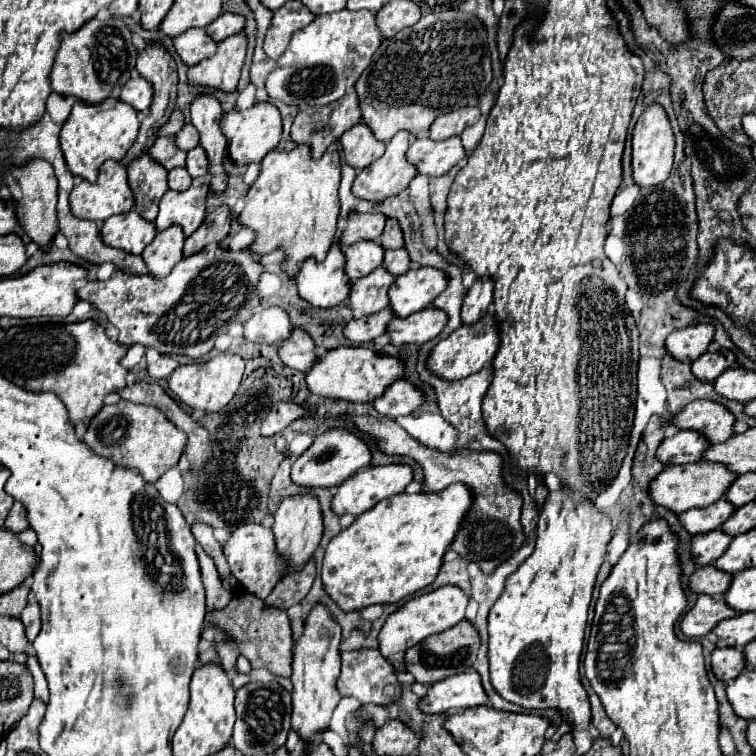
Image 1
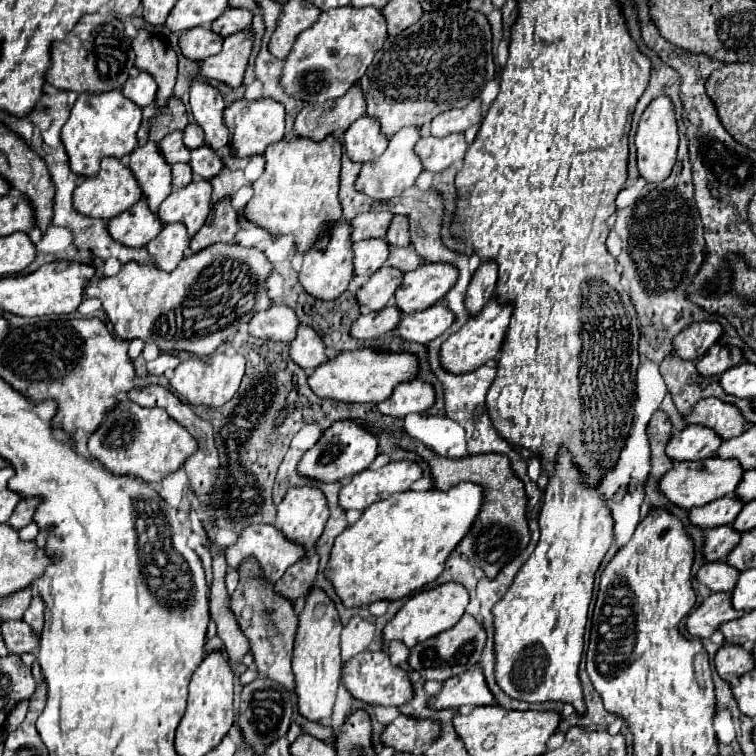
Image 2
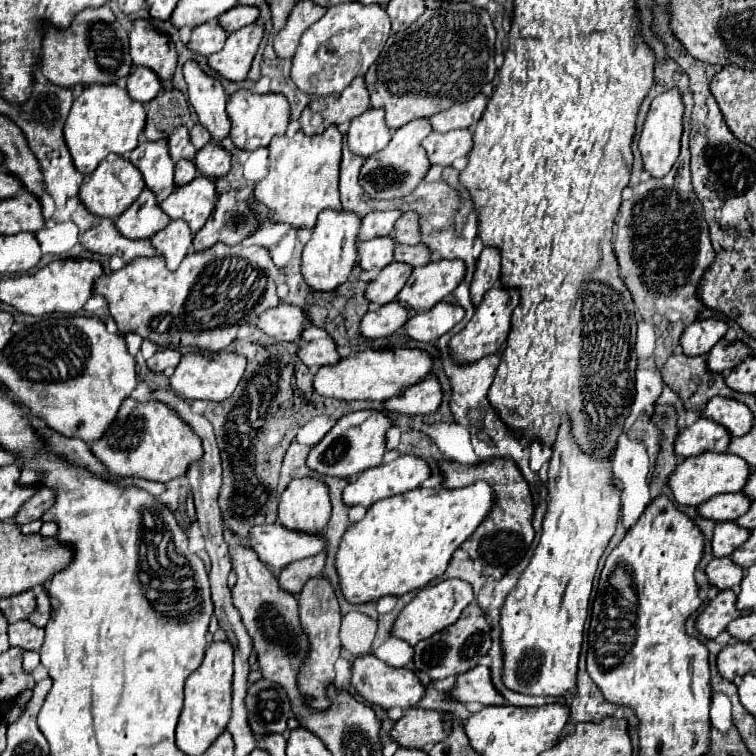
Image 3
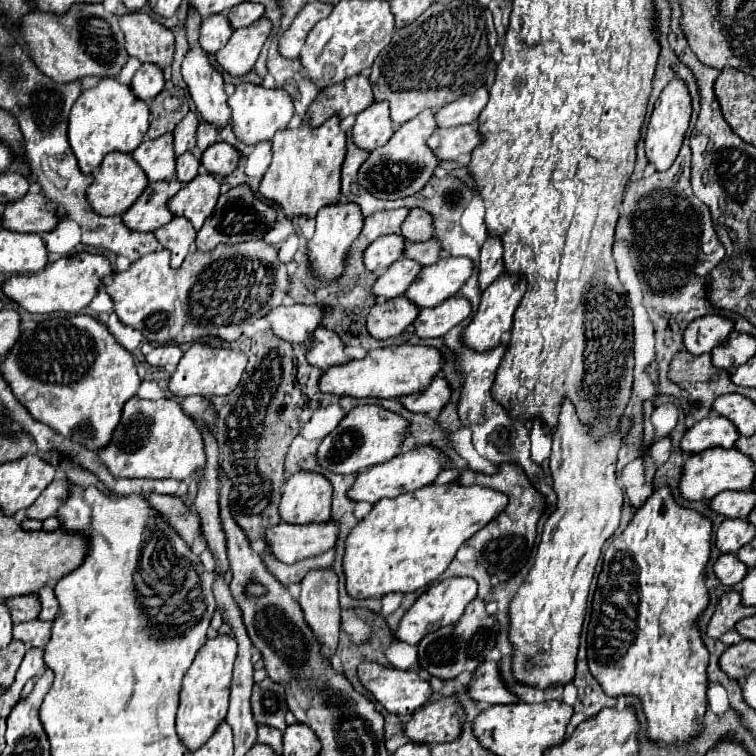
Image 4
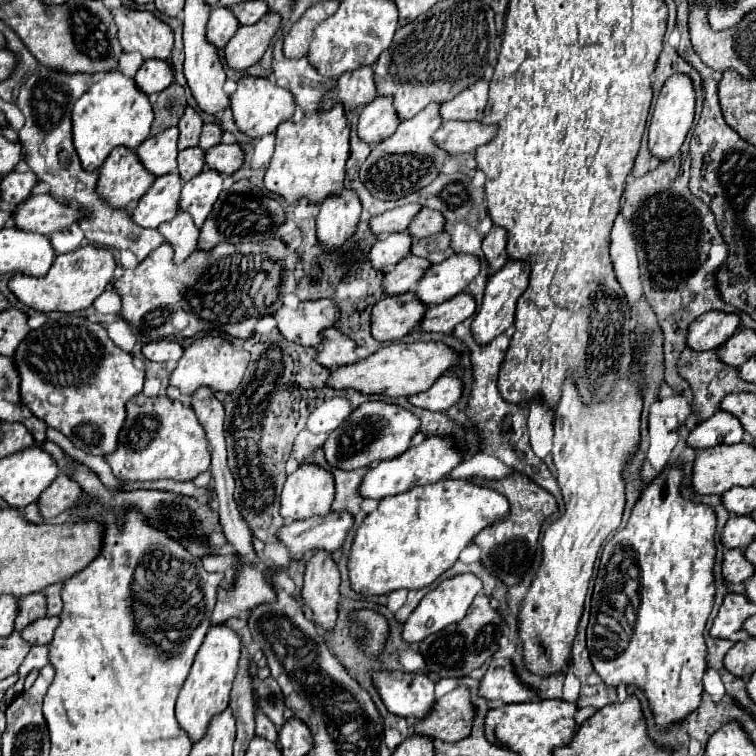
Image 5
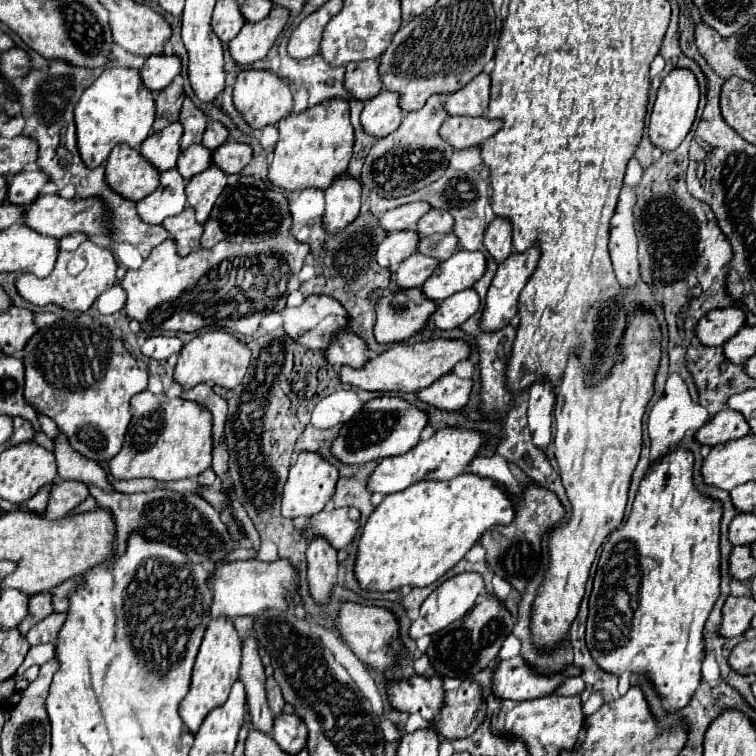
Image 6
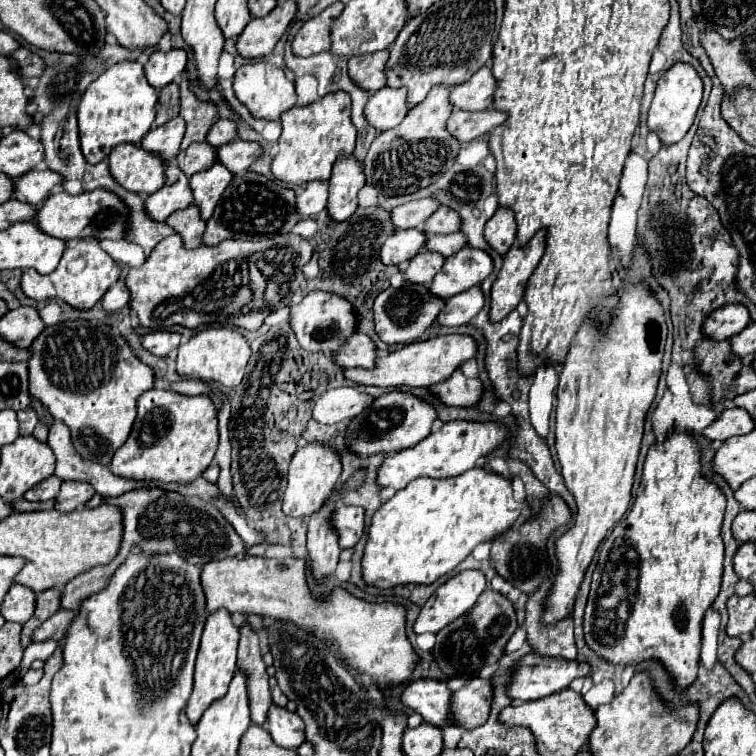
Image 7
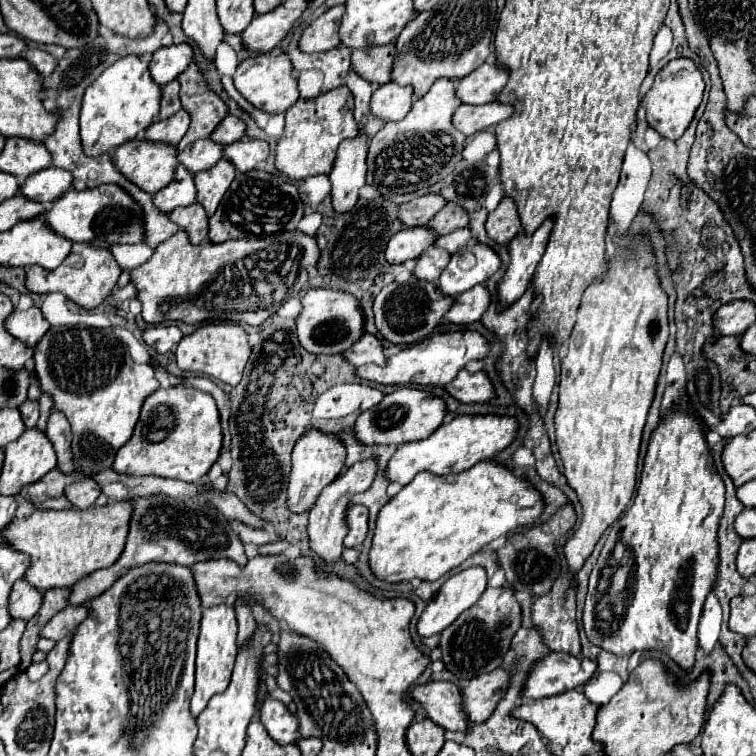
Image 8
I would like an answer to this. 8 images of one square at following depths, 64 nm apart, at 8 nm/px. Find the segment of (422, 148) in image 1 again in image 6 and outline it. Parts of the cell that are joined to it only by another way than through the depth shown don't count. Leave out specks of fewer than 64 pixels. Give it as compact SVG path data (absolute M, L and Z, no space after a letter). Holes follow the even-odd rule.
M448 116L440 128L440 136L446 138L454 148L468 148L482 144L486 138L496 134L502 128L500 118L462 118L462 116Z

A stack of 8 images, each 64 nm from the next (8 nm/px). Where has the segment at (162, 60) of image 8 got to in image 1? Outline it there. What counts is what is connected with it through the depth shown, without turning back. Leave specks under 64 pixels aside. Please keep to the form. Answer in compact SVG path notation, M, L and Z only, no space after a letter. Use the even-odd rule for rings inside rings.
M142 76L130 78L120 92L120 100L134 106L138 112L146 110L152 104L152 96L154 96L152 84Z

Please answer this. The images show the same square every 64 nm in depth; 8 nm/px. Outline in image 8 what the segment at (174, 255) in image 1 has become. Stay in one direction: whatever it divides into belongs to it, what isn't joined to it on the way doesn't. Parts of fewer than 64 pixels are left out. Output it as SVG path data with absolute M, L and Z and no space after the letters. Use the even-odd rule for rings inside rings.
M198 202L186 206L186 208L178 208L170 212L172 222L176 222L180 228L184 228L190 236L192 244L200 244L208 238L208 216L202 210L202 206L198 206Z

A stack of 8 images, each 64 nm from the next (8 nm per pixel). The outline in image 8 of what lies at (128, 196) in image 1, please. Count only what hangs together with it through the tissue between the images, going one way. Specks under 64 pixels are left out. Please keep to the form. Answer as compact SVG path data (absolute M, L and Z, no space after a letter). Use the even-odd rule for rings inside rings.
M134 138L134 142L124 142L122 146L118 146L114 160L126 178L130 178L142 190L156 194L162 186L170 184L170 178L174 176L174 166L178 164L178 148L166 142L150 142L146 138L142 140Z

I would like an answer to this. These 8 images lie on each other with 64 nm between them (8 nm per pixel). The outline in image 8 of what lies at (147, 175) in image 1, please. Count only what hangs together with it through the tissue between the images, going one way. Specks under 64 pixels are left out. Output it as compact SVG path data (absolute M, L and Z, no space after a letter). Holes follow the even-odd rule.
M178 110L176 114L172 114L166 120L158 120L154 124L150 124L150 130L146 130L146 138L152 142L170 142L170 144L178 144L180 138L186 134L190 124L190 114L186 114L186 110Z

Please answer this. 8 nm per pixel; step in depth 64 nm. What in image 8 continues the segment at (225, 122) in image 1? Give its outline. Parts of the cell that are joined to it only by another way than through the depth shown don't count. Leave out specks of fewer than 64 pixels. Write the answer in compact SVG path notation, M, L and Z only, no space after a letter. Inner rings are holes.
M276 46L270 52L262 52L262 54L256 54L256 56L248 58L248 60L242 60L238 64L236 74L234 74L234 86L256 108L262 108L262 110L272 112L272 114L286 112L300 98L298 80L292 74L292 70L294 68L292 68L290 56L282 48Z

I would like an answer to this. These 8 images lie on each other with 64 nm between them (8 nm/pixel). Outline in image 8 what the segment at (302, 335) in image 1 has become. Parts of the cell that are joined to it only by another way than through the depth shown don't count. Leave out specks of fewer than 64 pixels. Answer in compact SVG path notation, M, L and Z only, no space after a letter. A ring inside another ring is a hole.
M364 334L350 350L344 352L344 356L354 366L362 366L362 364L370 364L370 362L384 366L388 362L386 348L382 346L382 342L374 334Z

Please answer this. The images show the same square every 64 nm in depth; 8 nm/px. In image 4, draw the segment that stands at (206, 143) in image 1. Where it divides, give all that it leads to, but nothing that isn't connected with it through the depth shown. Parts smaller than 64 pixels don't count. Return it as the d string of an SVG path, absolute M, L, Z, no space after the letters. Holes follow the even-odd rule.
M190 8L188 16L186 16L186 38L188 38L188 54L182 62L182 76L184 82L188 84L188 92L200 112L200 116L210 122L216 124L216 128L222 128L230 122L230 106L228 106L228 96L224 92L224 78L222 72L214 68L214 64L210 62L210 54L206 54L206 50L202 50L202 46L198 46L198 34L200 34L200 26L202 26L202 16Z

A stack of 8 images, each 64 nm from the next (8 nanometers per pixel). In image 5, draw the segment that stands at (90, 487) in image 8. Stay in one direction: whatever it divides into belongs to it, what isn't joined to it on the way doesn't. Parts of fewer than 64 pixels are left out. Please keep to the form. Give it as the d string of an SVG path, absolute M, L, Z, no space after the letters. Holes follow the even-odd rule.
M58 474L58 478L40 494L40 512L44 520L52 520L66 508L72 508L78 500L82 500L82 496L84 490L78 488L78 482L66 474Z

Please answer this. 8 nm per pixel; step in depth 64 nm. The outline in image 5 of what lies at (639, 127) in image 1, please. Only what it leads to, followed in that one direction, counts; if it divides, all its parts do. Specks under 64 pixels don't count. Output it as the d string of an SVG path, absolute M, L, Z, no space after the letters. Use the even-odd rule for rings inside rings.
M674 74L664 82L654 106L654 114L650 118L650 126L648 126L648 148L654 156L658 156L660 160L666 160L680 150L694 122L694 104L696 104L696 92L694 92L690 76Z

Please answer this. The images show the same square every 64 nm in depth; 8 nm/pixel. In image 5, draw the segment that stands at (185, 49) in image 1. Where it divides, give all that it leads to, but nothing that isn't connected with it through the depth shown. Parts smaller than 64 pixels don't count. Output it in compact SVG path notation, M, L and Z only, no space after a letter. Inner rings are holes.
M218 6L218 10L214 10L210 14L208 20L208 42L212 42L216 48L224 48L226 42L236 34L236 30L240 28L238 18L234 18L234 12L230 6Z

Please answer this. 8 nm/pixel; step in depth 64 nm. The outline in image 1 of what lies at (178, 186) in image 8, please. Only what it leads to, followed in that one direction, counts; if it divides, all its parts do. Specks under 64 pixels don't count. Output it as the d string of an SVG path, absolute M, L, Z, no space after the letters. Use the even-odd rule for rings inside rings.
M130 210L126 214L118 214L114 218L108 218L102 224L102 240L108 246L120 248L130 254L142 254L142 250L154 240L154 234L158 232L154 222L146 222L142 214L136 210Z

